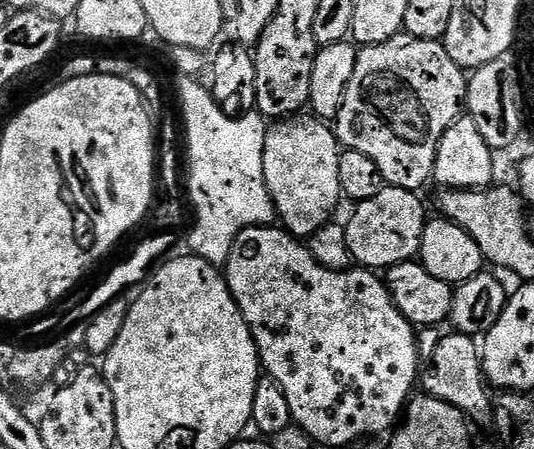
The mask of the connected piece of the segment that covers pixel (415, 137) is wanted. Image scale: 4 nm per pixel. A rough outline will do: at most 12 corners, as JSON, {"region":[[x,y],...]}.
{"region":[[442,41],[361,46],[332,125],[421,190],[467,74]]}

